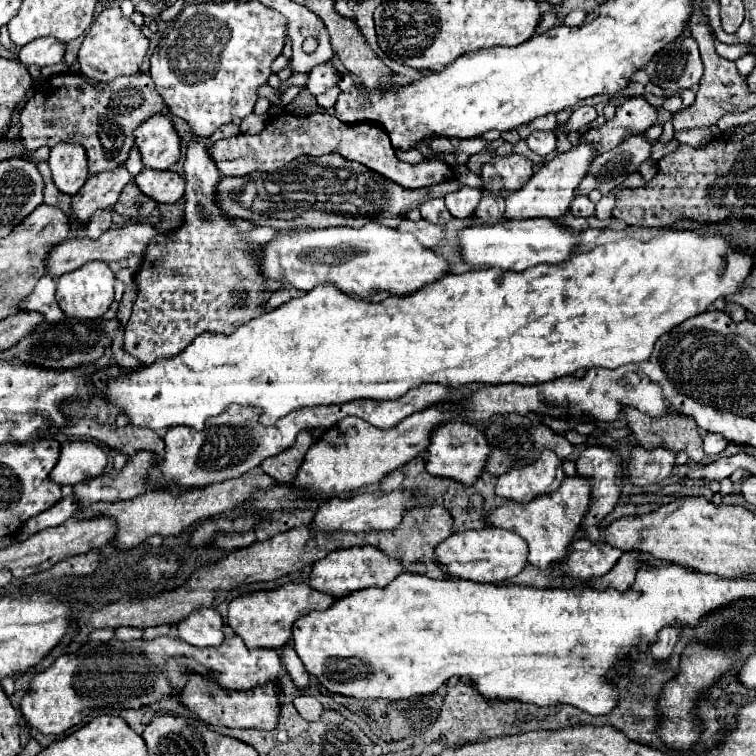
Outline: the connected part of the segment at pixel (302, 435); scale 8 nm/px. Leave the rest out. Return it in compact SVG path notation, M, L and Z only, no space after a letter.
M306 429L300 431L296 437L296 443L288 449L284 449L282 453L268 457L262 461L262 469L272 475L274 479L278 479L278 483L290 483L304 459L304 453L308 451L308 447L312 443L316 443L320 439L320 435L324 433L324 429Z

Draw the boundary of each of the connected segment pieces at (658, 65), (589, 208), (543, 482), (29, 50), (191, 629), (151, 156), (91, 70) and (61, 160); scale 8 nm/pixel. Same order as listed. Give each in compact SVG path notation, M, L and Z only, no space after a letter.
M686 33L670 43L670 47L658 51L658 55L654 55L646 65L646 71L654 85L670 93L680 93L682 89L690 89L700 83L704 67L698 45L690 33Z
M578 195L570 207L570 213L578 215L578 217L590 217L590 215L594 215L594 209L596 209L596 205L586 195Z
M544 451L532 465L500 475L496 495L510 501L530 501L542 493L556 491L562 479L562 459L558 459L554 451Z
M36 39L34 43L28 43L26 47L20 49L18 59L24 65L48 67L48 65L56 65L64 59L64 49L66 49L66 45L54 43L54 39Z
M216 609L192 611L178 623L180 639L198 647L218 647L224 641L224 621Z
M166 115L146 119L134 135L144 167L166 171L180 159L180 137Z
M118 5L106 7L92 23L88 35L82 41L80 53L78 53L78 63L80 71L94 81L106 83L116 77L134 77L140 75L140 67L146 61L146 53L150 47L150 39L144 37L142 29L132 23L132 19L124 17Z
M58 143L52 147L48 165L54 183L62 193L76 195L88 179L88 157L84 147L78 143Z

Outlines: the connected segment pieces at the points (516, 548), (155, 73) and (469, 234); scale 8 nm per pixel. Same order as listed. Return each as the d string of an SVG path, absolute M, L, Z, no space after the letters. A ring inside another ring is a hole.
M498 527L474 529L450 535L446 541L442 541L436 547L434 559L442 567L442 571L446 571L450 577L480 581L480 583L502 583L516 577L526 567L528 543L506 529Z
M258 1L238 3L190 3L184 11L164 29L160 47L150 57L150 77L156 83L156 91L166 101L170 111L184 119L196 137L210 137L220 125L230 123L234 117L242 119L252 113L258 101L256 89L268 83L272 75L272 61L282 53L286 33L286 17L270 11Z
M508 219L502 225L472 225L458 231L460 257L466 265L484 269L498 267L502 271L522 271L540 263L562 263L578 241L570 233L562 233L550 219Z

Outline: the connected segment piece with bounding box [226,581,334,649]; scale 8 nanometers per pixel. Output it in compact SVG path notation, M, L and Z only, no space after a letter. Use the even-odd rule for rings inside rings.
M304 581L302 583L286 583L286 585L280 585L276 589L252 591L252 593L238 595L228 605L228 619L226 619L226 623L230 625L230 629L238 637L242 637L244 645L250 647L250 649L258 649L258 647L280 649L284 643L290 641L290 637L292 637L292 623L298 617L306 615L312 609L326 609L332 603L334 603L334 599L330 599L328 595L318 593L316 589L312 589Z

